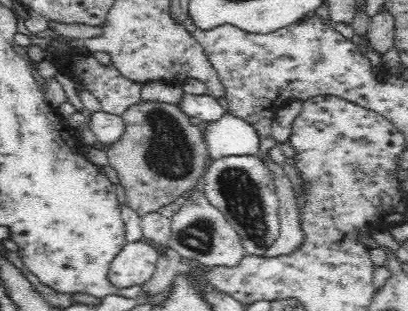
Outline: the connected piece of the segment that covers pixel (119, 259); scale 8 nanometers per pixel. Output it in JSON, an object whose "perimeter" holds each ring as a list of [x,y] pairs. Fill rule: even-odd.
{"perimeter":[[[144,241],[127,242],[106,264],[106,280],[119,288],[143,285],[157,268],[159,255]]]}

